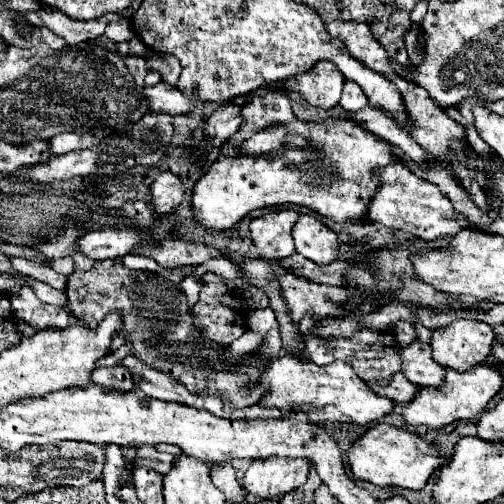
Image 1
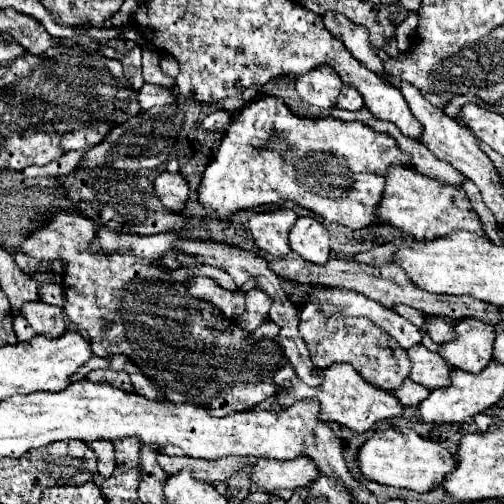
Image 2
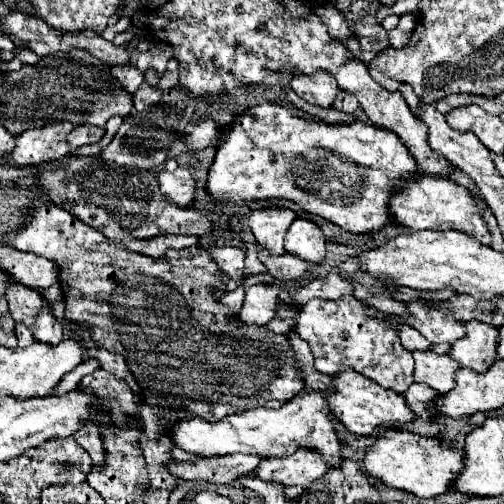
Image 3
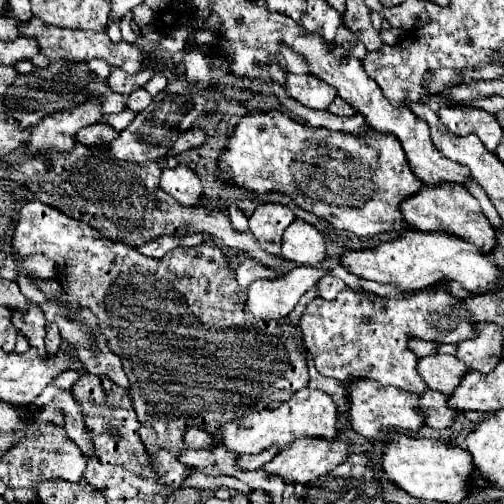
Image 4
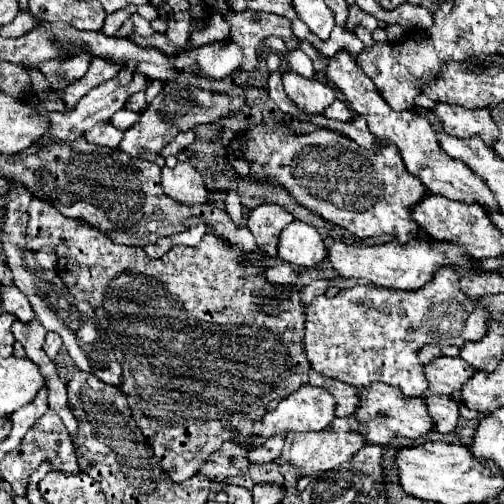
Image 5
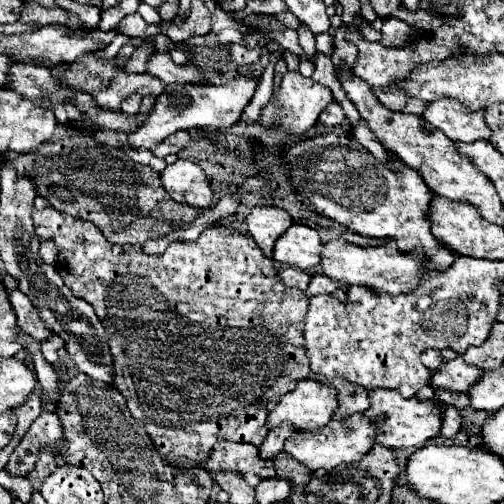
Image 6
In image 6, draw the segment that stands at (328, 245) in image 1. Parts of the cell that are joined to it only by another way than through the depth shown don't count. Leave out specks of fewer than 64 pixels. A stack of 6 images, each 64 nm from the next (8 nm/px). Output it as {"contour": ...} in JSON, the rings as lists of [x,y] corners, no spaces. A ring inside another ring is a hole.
{"contour":[[[294,224],[284,232],[284,236],[280,236],[280,240],[276,240],[272,258],[280,264],[306,270],[320,262],[322,248],[324,244],[316,230]]]}

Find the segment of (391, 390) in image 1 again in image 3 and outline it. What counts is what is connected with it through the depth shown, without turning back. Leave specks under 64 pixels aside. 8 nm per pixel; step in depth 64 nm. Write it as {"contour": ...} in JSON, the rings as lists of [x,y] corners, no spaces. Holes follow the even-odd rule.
{"contour":[[[412,384],[408,388],[408,392],[404,394],[412,412],[428,422],[436,422],[440,418],[440,416],[430,416],[432,412],[428,412],[428,404],[432,404],[432,400],[436,400],[436,396],[438,396],[438,392],[434,388],[424,386],[424,384]]]}

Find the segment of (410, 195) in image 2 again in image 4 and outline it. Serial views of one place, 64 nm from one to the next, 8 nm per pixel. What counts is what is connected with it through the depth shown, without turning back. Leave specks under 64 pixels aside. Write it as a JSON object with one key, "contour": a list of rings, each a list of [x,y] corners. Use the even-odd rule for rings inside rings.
{"contour":[[[440,184],[436,188],[422,186],[422,190],[410,198],[406,198],[400,204],[402,216],[406,218],[408,226],[422,230],[422,232],[452,232],[460,236],[462,240],[468,240],[480,252],[494,252],[500,246],[500,240],[496,236],[496,230],[490,226],[488,218],[482,214],[482,208],[478,200],[464,188],[464,186],[452,186],[452,184]]]}

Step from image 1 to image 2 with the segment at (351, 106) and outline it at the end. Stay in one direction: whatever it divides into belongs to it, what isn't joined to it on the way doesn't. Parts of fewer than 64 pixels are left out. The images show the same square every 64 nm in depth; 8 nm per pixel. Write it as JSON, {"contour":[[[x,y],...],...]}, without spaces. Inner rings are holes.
{"contour":[[[342,86],[342,92],[338,96],[338,102],[336,102],[336,108],[340,110],[360,110],[364,106],[362,98],[354,92],[354,88],[350,86]]]}

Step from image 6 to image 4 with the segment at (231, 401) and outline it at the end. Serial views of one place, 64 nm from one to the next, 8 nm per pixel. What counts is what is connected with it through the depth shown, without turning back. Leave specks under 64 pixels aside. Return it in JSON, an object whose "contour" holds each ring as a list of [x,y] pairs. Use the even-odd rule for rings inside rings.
{"contour":[[[38,200],[34,202],[26,202],[18,214],[18,222],[16,222],[16,238],[14,238],[14,248],[18,252],[22,252],[24,256],[28,254],[44,254],[48,258],[52,258],[58,264],[58,278],[64,284],[64,290],[68,296],[72,296],[76,302],[84,304],[86,308],[90,308],[100,324],[100,332],[108,338],[110,342],[110,350],[122,358],[124,364],[124,372],[130,380],[130,396],[132,396],[132,406],[134,412],[140,420],[140,438],[144,440],[144,446],[148,448],[148,454],[152,458],[152,466],[158,470],[158,476],[168,484],[168,486],[179,487],[181,483],[189,476],[190,466],[182,464],[178,460],[178,454],[184,448],[184,428],[188,428],[188,424],[200,424],[200,428],[208,428],[208,432],[214,432],[220,424],[228,422],[228,420],[240,420],[240,414],[246,412],[254,412],[254,410],[264,410],[266,404],[270,402],[286,402],[294,392],[298,392],[300,388],[308,386],[308,366],[306,366],[306,348],[300,336],[300,324],[298,322],[288,322],[282,324],[280,320],[258,320],[250,314],[246,314],[246,290],[240,290],[238,282],[236,282],[236,270],[230,268],[228,264],[228,256],[226,252],[222,252],[222,248],[218,246],[218,242],[212,236],[206,236],[206,240],[200,246],[194,248],[174,248],[170,250],[166,256],[162,258],[148,258],[144,254],[140,254],[136,248],[128,246],[128,244],[120,244],[120,242],[112,242],[108,238],[104,238],[100,232],[96,232],[92,226],[74,220],[66,214],[62,214],[60,210],[42,204]]]}

